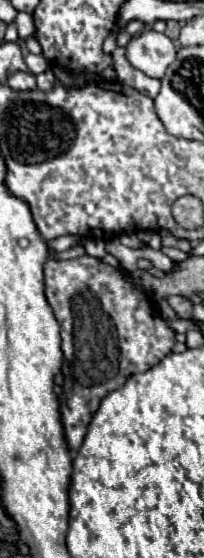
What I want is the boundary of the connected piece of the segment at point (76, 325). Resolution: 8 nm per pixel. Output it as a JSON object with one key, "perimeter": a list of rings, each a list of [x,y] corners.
{"perimeter":[[[49,250],[49,260],[45,264],[45,296],[61,324],[61,338],[65,338],[61,346],[75,348],[63,362],[63,374],[71,378],[73,388],[71,396],[61,402],[61,416],[69,448],[79,450],[101,398],[121,388],[129,376],[145,372],[163,360],[177,340],[175,330],[159,316],[153,300],[143,290],[137,290],[135,284],[127,282],[123,272],[93,256],[73,260],[57,260],[55,256],[57,252]]]}

